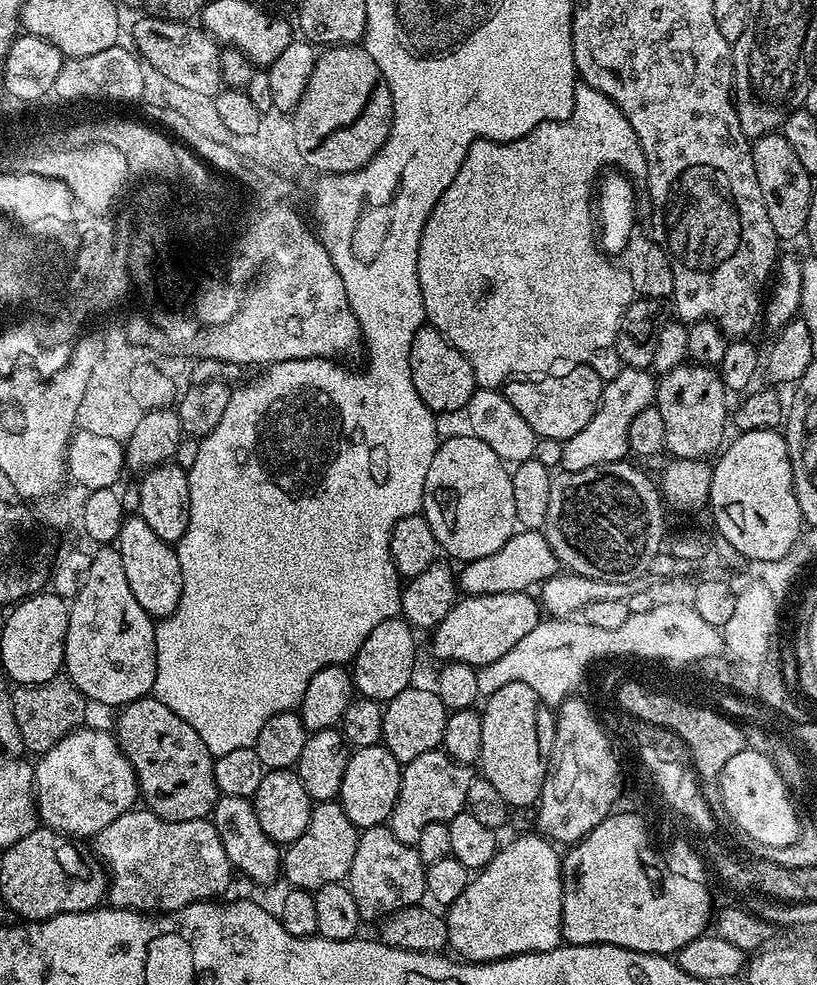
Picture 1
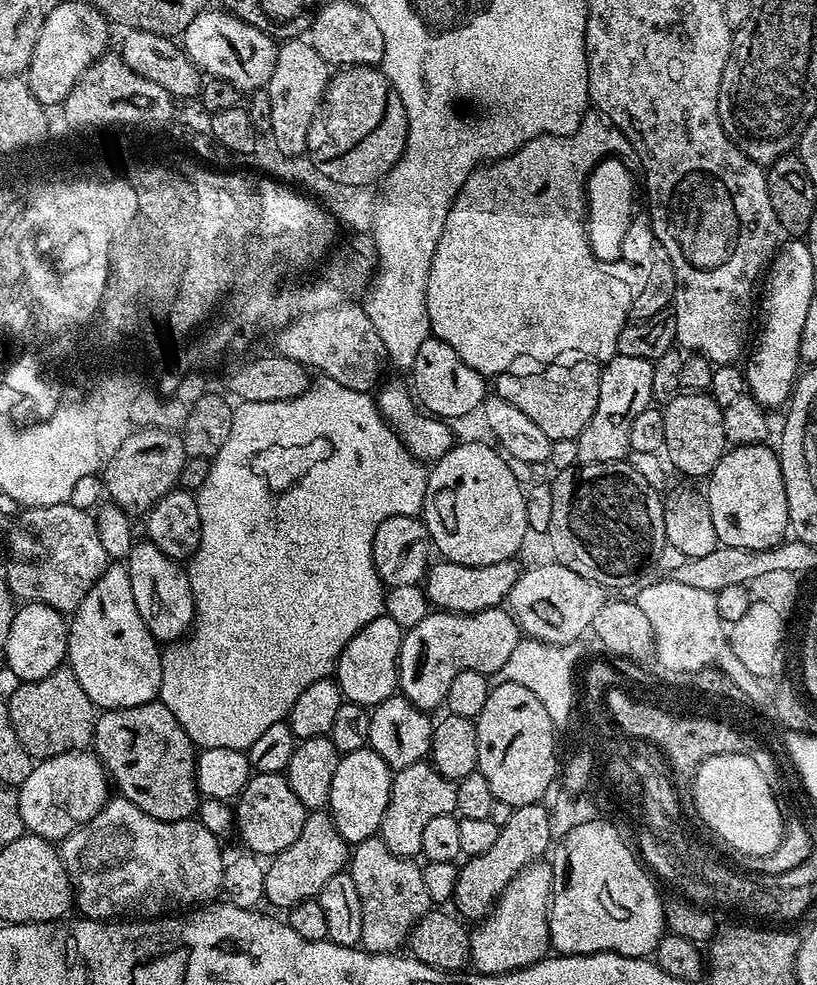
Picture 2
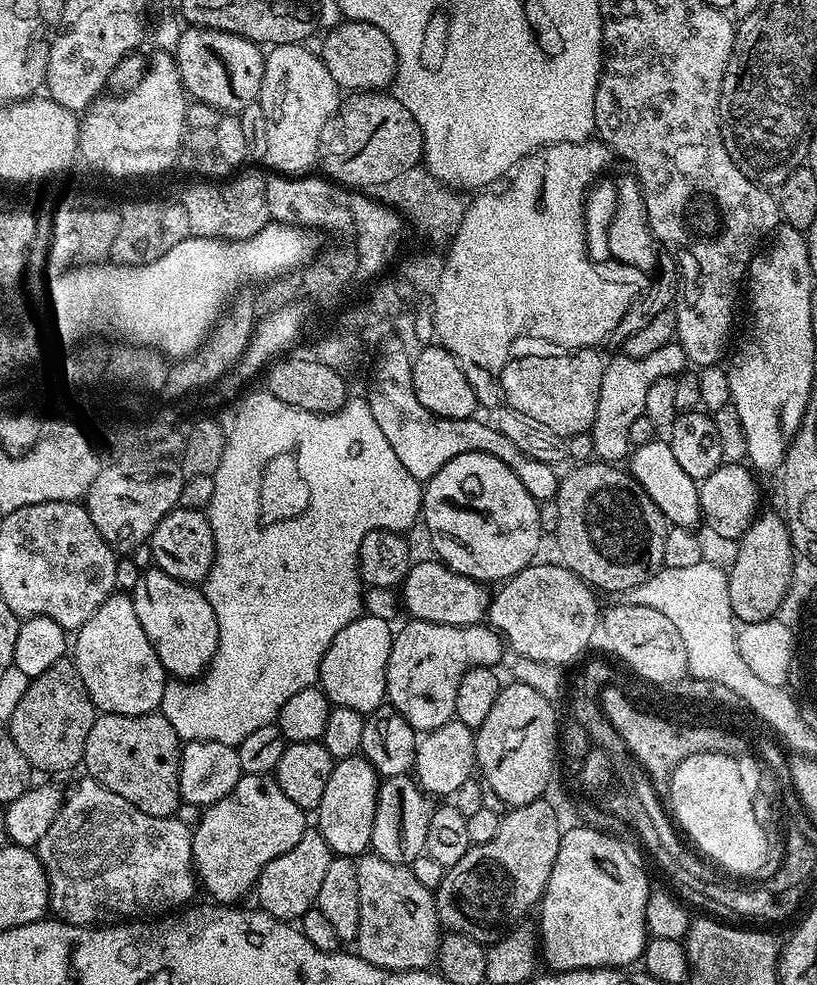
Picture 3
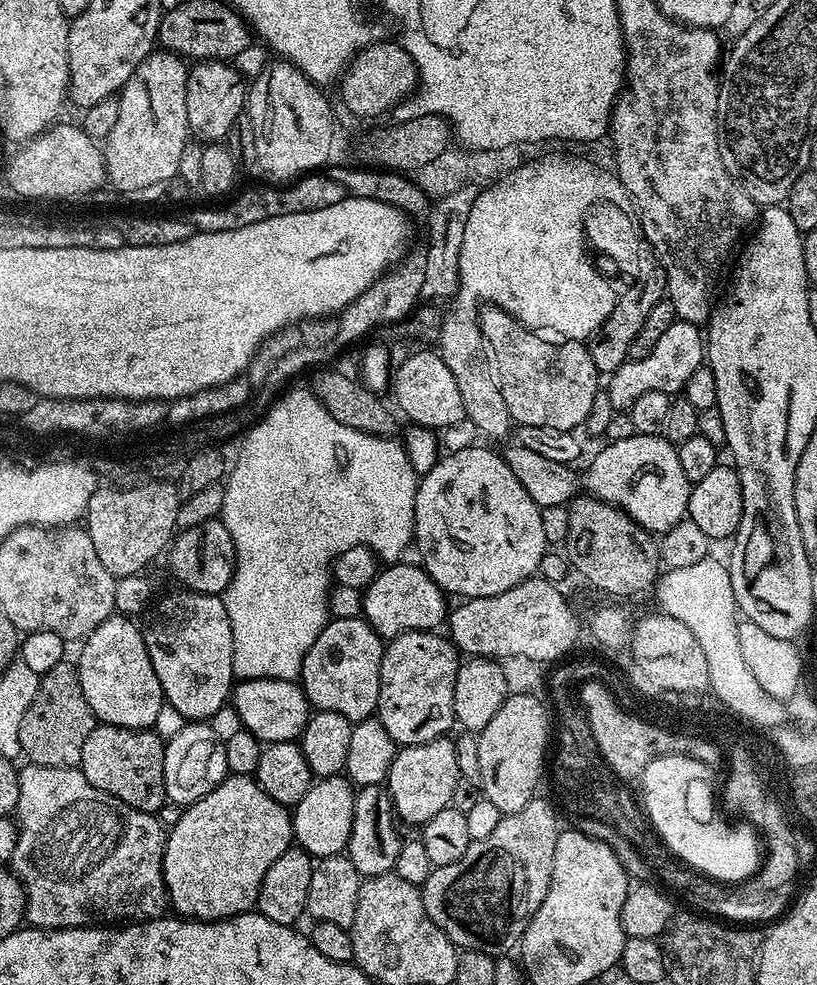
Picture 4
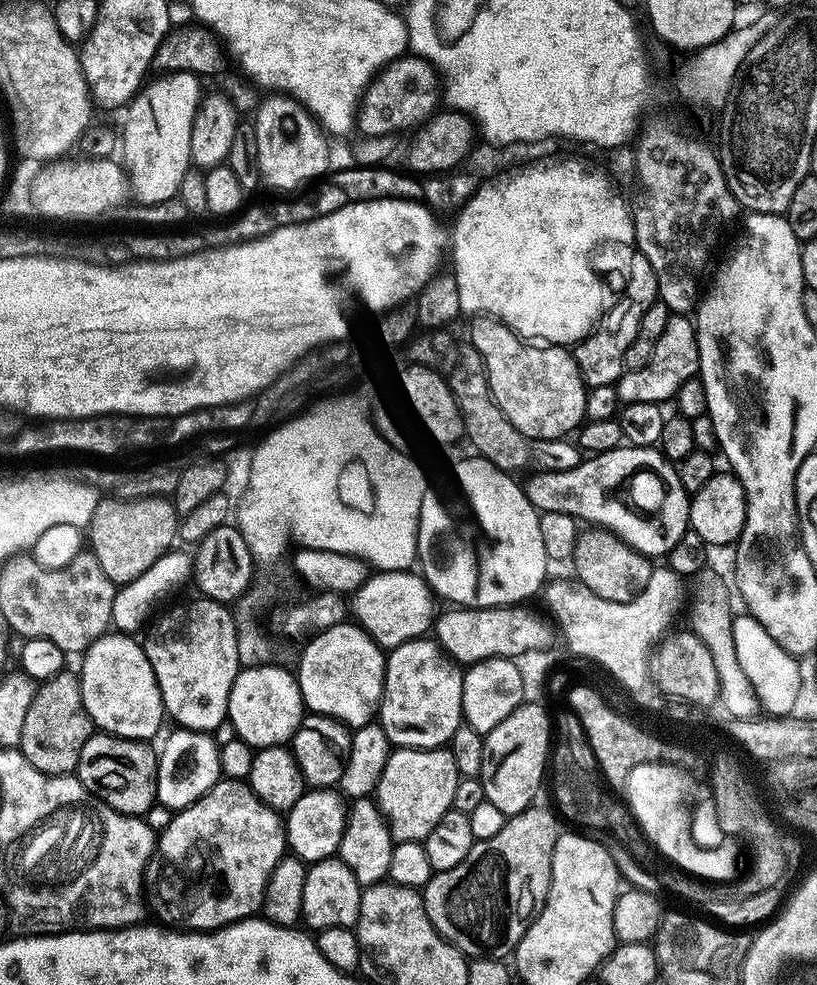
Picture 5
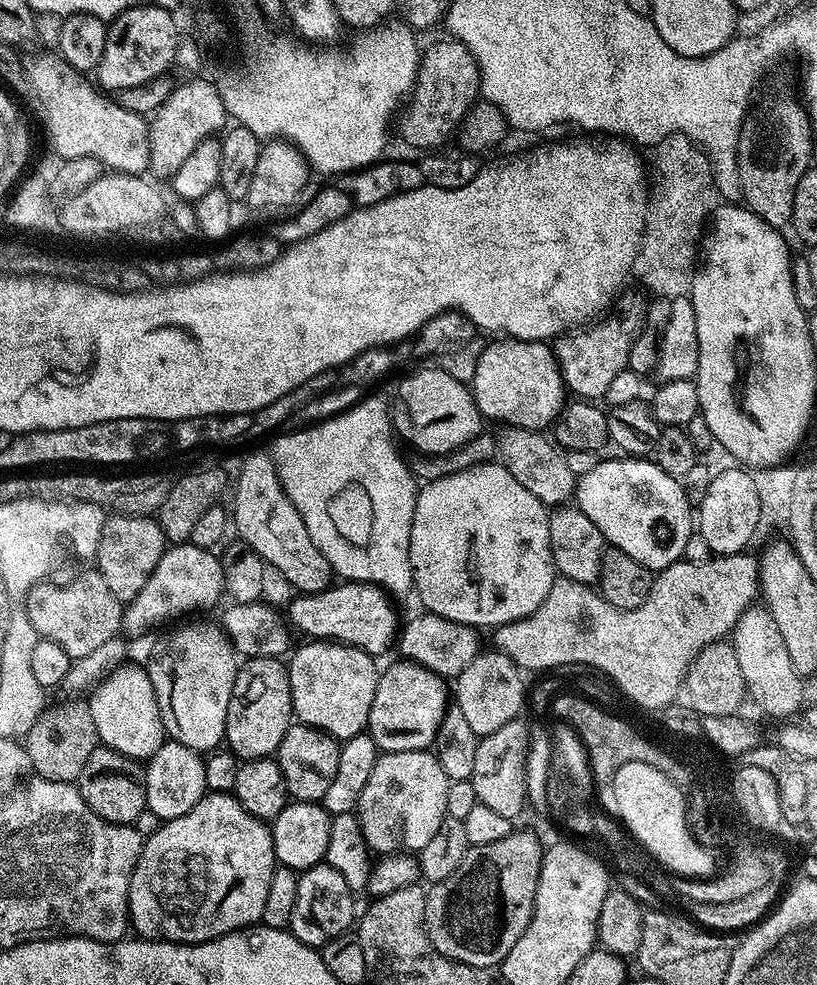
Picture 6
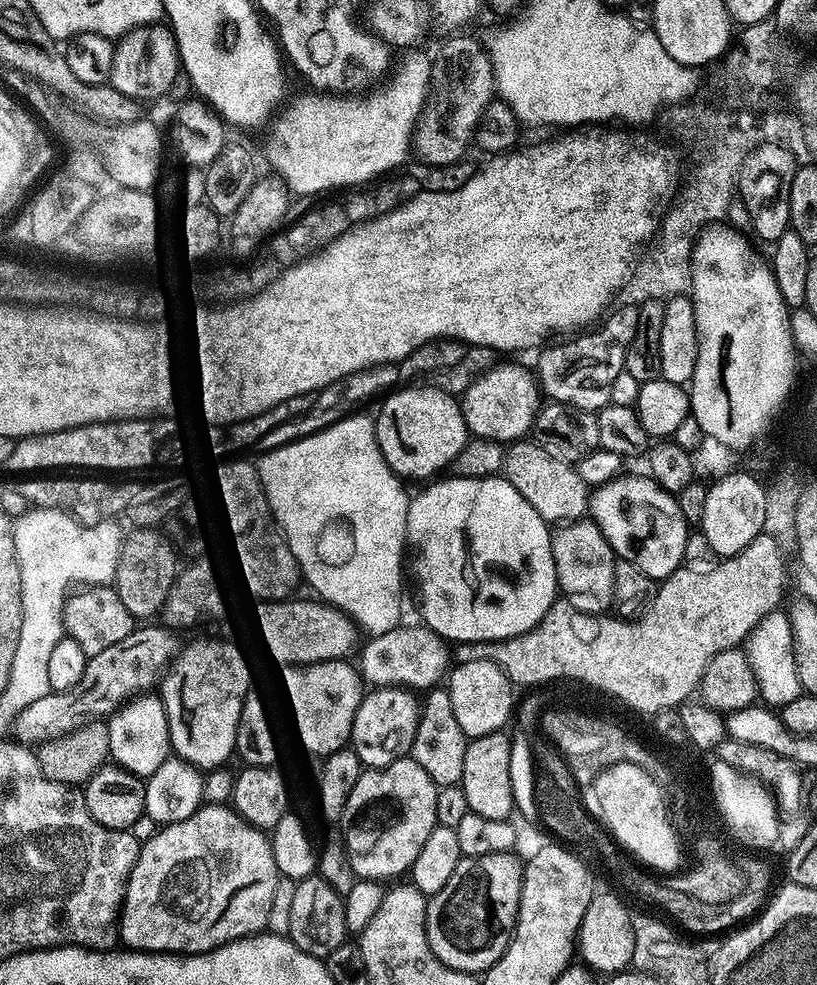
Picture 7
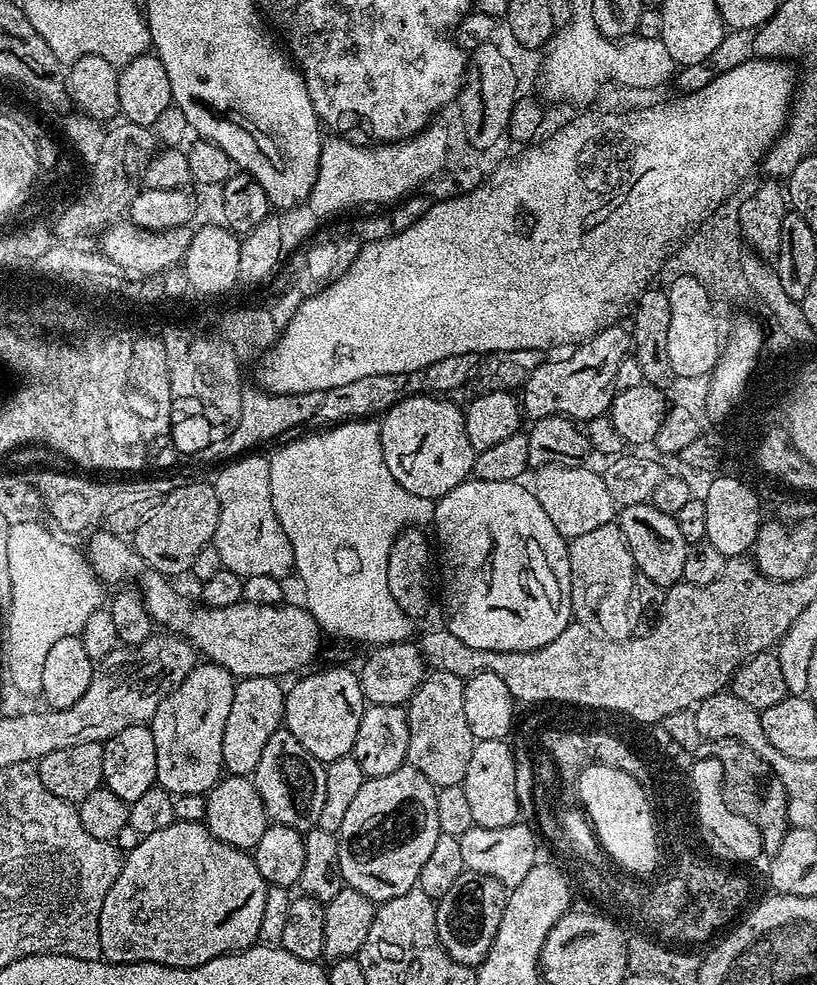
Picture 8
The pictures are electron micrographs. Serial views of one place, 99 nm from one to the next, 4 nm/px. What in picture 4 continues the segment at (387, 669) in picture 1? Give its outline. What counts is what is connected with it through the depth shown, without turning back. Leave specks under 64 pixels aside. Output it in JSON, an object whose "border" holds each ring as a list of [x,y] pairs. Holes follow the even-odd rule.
{"border":[[[360,616],[329,619],[322,634],[314,638],[314,646],[310,646],[300,671],[299,683],[308,696],[309,705],[321,712],[337,712],[353,722],[369,719],[376,712],[385,647],[381,636]]]}

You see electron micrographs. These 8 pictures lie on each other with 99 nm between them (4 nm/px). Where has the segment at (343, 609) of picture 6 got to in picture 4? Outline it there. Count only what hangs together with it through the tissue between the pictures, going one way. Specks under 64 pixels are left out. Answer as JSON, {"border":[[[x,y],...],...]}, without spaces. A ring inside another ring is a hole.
{"border":[[[392,562],[376,573],[373,580],[363,589],[363,619],[381,638],[399,636],[401,632],[436,630],[445,623],[450,611],[444,605],[446,593],[435,584],[430,574],[419,563]]]}

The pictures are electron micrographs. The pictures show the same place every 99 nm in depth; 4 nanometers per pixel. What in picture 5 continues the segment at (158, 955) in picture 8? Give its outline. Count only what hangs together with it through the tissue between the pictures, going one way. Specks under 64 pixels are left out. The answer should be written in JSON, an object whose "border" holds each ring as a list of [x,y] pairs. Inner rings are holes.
{"border":[[[219,779],[212,789],[202,798],[198,798],[190,806],[179,809],[173,815],[172,820],[159,833],[156,850],[154,853],[154,867],[150,866],[144,872],[144,894],[150,898],[150,908],[156,911],[155,919],[161,925],[173,930],[187,930],[189,932],[213,932],[215,928],[224,928],[228,924],[236,924],[239,920],[247,920],[255,917],[264,907],[264,895],[266,894],[266,882],[270,882],[270,874],[274,866],[286,854],[286,824],[281,813],[266,806],[252,793],[251,788],[242,780]]]}

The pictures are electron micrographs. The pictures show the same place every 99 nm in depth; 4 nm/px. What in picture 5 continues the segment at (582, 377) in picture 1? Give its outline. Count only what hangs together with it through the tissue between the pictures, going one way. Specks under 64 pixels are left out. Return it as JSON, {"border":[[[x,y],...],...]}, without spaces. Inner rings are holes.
{"border":[[[479,315],[470,326],[471,347],[478,352],[483,364],[488,391],[498,407],[510,418],[511,424],[531,441],[556,440],[567,437],[587,417],[588,387],[581,378],[575,355],[561,344],[535,342],[517,335],[495,317]]]}

